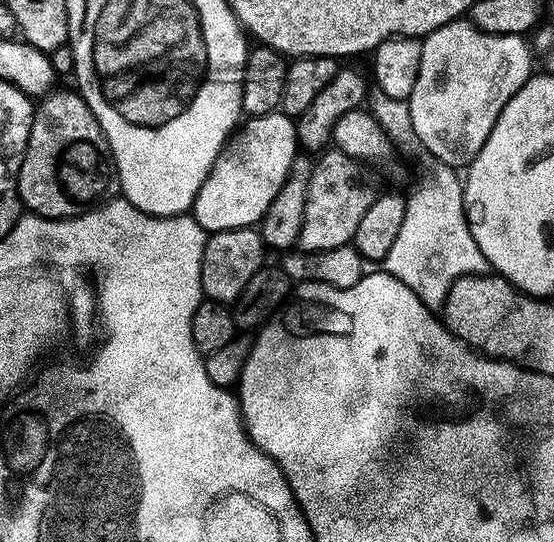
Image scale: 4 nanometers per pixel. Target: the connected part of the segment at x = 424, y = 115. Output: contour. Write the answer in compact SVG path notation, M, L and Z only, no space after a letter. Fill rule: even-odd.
M468 19L446 23L423 38L418 83L407 103L414 132L430 154L459 171L471 165L490 139L502 107L533 76L533 50L524 40L514 33L484 33Z

